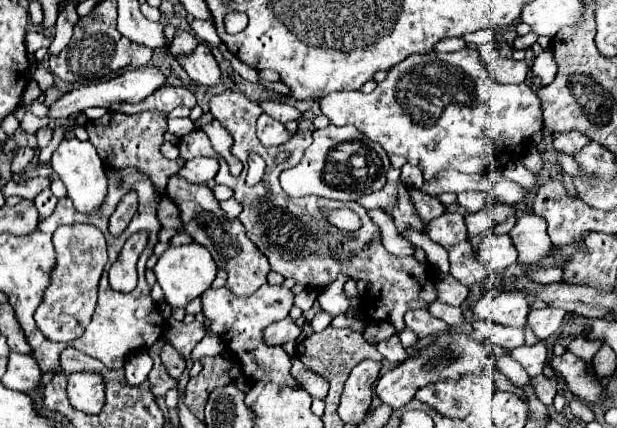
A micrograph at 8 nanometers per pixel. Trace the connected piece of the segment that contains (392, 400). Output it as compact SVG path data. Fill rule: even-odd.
M455 330L451 334L439 336L437 342L429 344L419 356L415 356L409 362L403 362L401 366L383 374L377 382L377 386L375 386L375 392L377 392L377 396L381 398L383 404L397 410L397 408L403 408L405 404L409 404L413 400L415 392L429 382L437 382L437 380L443 380L443 378L457 378L463 372L479 372L483 368L497 372L495 356L491 354L491 350L487 346L475 342L471 336Z

